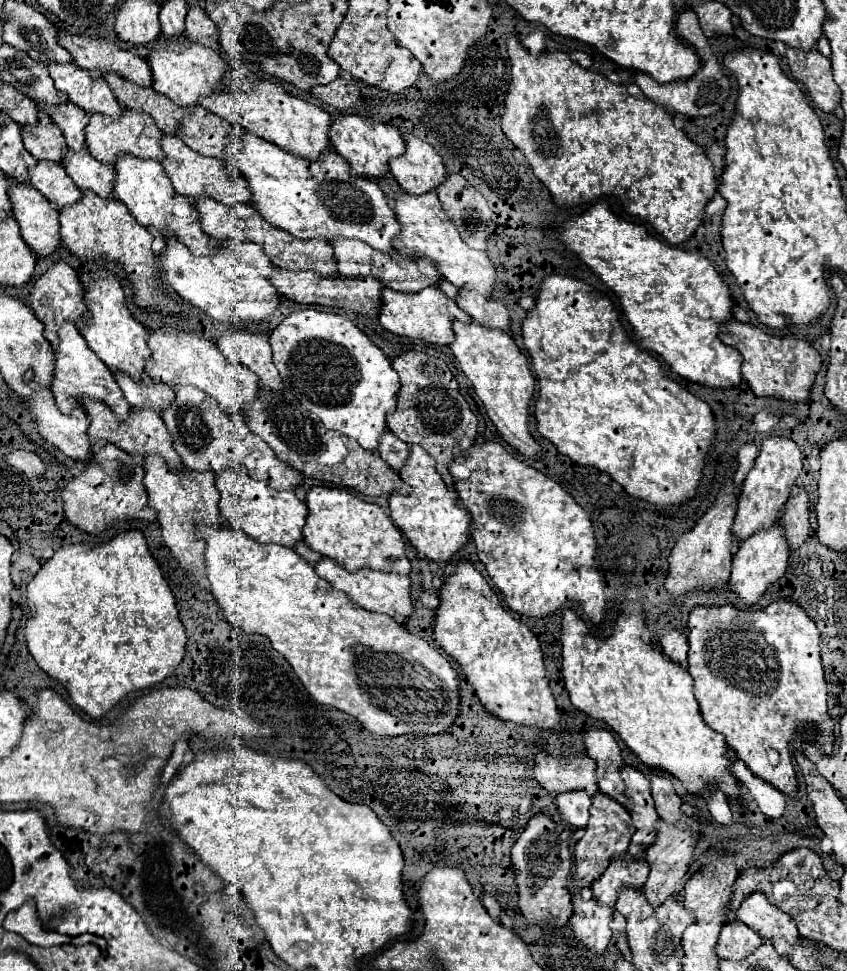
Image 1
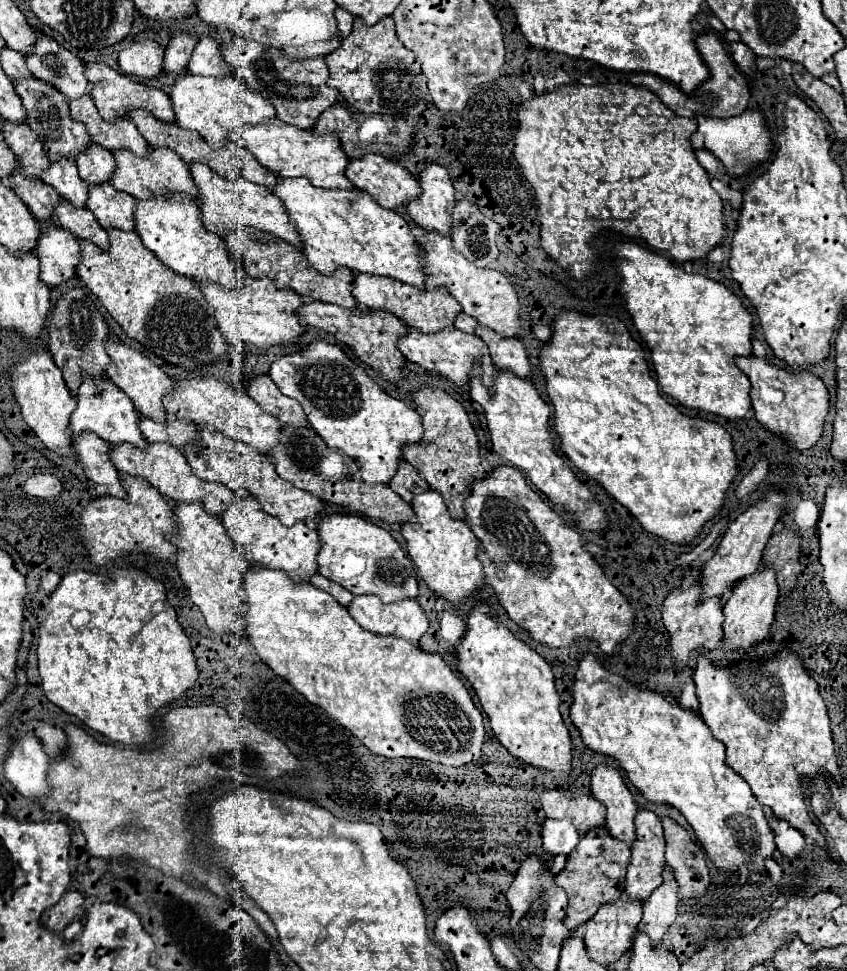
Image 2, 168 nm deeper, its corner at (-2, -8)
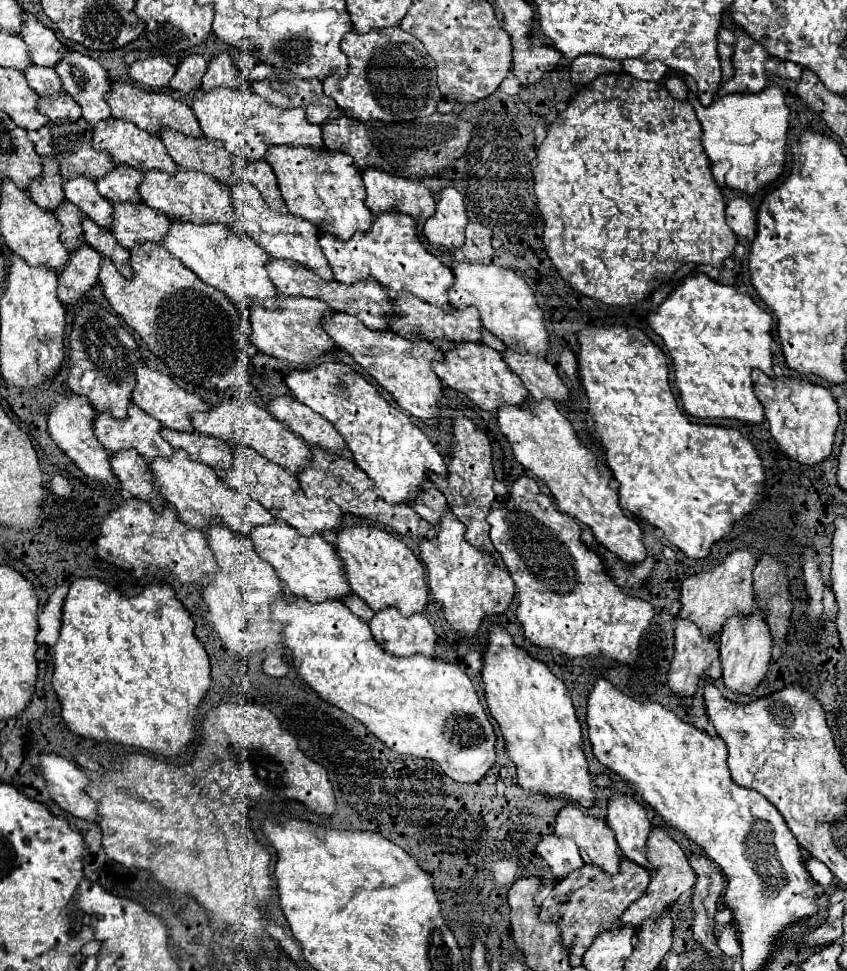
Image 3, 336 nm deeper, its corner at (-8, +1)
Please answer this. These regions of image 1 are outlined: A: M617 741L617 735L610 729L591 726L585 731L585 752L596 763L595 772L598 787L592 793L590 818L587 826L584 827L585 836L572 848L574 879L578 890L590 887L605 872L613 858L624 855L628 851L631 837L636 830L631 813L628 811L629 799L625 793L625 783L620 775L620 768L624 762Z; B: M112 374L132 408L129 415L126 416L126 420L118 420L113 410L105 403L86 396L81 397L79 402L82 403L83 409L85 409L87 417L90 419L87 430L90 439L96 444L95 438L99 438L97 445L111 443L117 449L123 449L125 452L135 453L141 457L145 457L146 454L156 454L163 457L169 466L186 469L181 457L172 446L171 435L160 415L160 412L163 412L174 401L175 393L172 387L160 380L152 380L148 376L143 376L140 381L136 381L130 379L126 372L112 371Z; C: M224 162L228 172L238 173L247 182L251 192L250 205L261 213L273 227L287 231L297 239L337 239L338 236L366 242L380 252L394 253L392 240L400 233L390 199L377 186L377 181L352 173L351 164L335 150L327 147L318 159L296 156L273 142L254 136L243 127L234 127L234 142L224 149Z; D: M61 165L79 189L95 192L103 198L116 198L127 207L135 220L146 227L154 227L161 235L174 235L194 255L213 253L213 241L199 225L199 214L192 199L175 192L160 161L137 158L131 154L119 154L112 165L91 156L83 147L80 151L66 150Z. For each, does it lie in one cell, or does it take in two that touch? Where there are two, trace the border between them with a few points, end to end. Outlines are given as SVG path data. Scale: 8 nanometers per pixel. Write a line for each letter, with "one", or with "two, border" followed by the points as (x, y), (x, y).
A: two, border (597, 788), (612, 797), (627, 807)
B: two, border (132, 408), (150, 407), (159, 413)
C: one
D: two, border (112, 165), (114, 170), (112, 189), (116, 197)

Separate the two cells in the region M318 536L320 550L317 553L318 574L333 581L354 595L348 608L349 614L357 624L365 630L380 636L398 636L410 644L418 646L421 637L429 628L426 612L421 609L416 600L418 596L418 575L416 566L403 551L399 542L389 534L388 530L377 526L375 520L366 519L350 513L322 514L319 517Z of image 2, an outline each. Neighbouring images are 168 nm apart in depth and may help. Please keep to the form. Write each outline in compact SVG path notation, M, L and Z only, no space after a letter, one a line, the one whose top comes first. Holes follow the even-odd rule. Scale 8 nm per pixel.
M350 513L322 514L319 517L318 536L320 550L317 553L318 574L347 589L354 596L375 595L383 604L399 603L405 599L416 599L418 596L418 575L416 566L403 551L399 542L389 534L388 530L377 526L375 520L366 519Z
M375 595L354 596L348 611L355 622L365 630L380 636L398 636L398 638L414 644L414 646L420 644L421 637L425 635L429 628L426 612L421 609L416 599L405 599L399 603L383 604L382 600Z

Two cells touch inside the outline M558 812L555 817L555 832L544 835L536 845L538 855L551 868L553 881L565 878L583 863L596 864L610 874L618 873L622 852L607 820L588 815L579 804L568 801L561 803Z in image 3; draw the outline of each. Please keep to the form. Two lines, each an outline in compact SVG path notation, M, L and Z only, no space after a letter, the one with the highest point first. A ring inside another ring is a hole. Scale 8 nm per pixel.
M563 801L555 817L555 833L559 836L569 836L579 846L579 852L584 863L593 863L610 874L618 873L622 852L615 840L610 824L605 819L593 817L585 813L584 808L573 802Z
M548 833L539 840L536 849L551 868L553 881L565 878L570 871L577 870L584 863L579 846L569 836Z

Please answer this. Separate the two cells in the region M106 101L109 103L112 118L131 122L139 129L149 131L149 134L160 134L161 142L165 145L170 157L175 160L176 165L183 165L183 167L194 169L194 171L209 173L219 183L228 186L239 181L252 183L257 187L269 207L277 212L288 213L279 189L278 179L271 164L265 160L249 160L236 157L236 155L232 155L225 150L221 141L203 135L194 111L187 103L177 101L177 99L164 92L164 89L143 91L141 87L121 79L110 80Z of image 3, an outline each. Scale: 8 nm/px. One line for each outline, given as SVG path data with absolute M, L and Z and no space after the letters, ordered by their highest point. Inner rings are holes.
M121 79L110 80L109 91L106 93L106 101L109 103L112 118L131 122L139 127L139 129L149 131L149 134L158 135L163 128L170 127L171 130L180 131L187 136L203 136L191 106L185 102L183 103L183 101L177 101L177 99L164 92L164 89L143 91L141 87Z
M165 127L161 130L160 139L163 145L165 145L167 153L175 160L176 165L183 165L183 167L188 169L194 169L194 171L209 173L219 183L224 183L224 185L228 186L239 181L252 183L252 185L257 187L259 193L263 196L263 200L269 204L269 207L272 207L277 212L288 213L279 189L278 179L269 162L236 157L236 155L226 151L219 140L206 135L202 137L187 136L180 131L171 130L170 127Z

